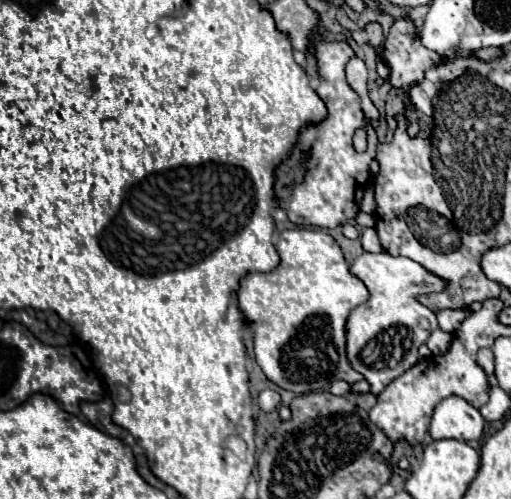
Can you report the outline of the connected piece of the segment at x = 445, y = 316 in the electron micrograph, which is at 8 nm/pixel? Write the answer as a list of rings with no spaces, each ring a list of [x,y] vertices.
[[[444,309],[444,311],[438,311],[438,323],[440,323],[440,329],[446,331],[446,333],[454,333],[460,323],[466,319],[470,311],[468,309]]]

